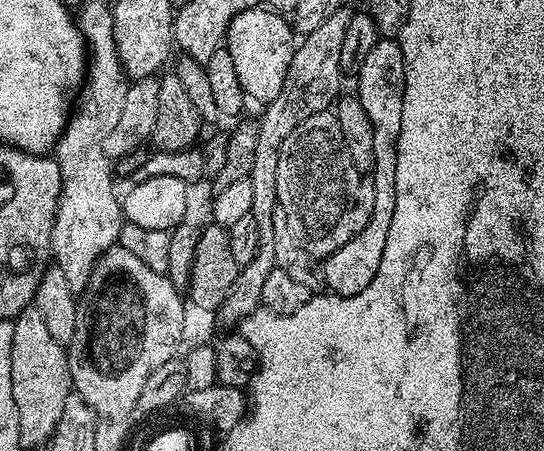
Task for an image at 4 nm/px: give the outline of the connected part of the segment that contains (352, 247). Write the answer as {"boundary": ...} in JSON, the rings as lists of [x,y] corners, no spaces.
{"boundary":[[[378,39],[375,47],[363,59],[355,74],[355,94],[362,101],[363,108],[373,127],[375,163],[371,180],[375,187],[375,211],[363,231],[353,234],[339,251],[323,261],[323,285],[330,294],[339,297],[359,295],[375,279],[379,271],[379,259],[383,259],[383,247],[387,247],[387,231],[391,231],[391,215],[395,215],[395,163],[397,144],[403,119],[405,98],[405,64],[400,44],[393,39]]]}

